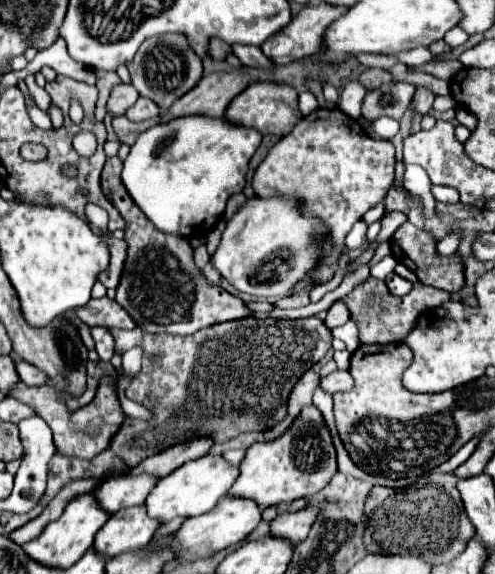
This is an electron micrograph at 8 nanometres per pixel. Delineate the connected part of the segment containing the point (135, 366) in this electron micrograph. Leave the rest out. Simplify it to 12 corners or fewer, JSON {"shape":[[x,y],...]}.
{"shape":[[141,349],[123,355],[123,371],[135,377],[141,371]]}

